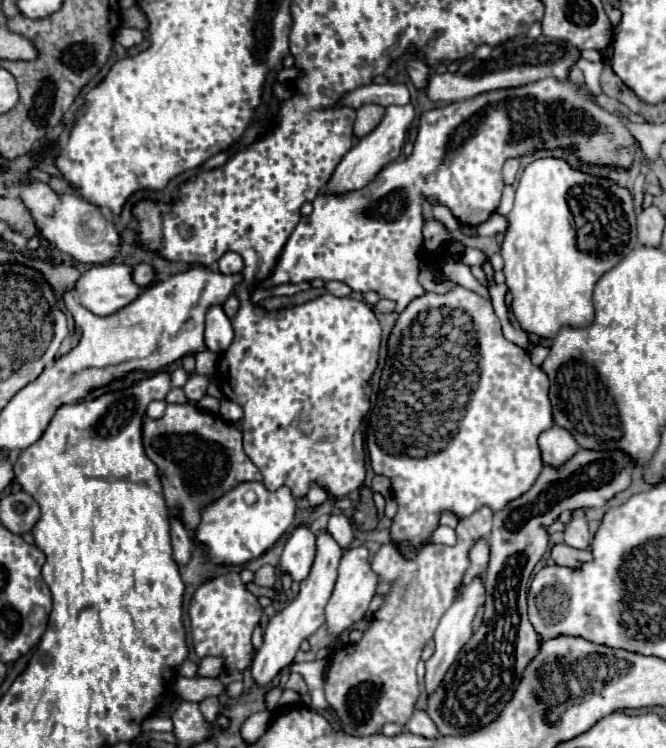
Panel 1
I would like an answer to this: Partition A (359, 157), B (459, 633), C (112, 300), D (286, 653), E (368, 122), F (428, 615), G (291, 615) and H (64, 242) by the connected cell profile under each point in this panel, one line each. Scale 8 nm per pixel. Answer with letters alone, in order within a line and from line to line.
A
B
C
D G
E
F
H

